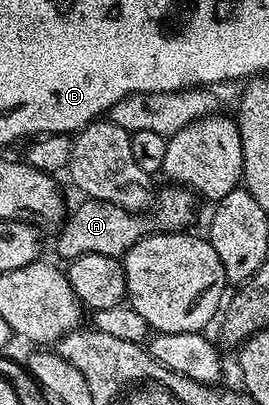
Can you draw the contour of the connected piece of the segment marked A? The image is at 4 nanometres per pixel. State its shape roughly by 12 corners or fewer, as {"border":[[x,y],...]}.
{"border":[[160,188],[153,216],[81,199],[56,252],[123,257],[143,236],[182,232],[197,197]]}

